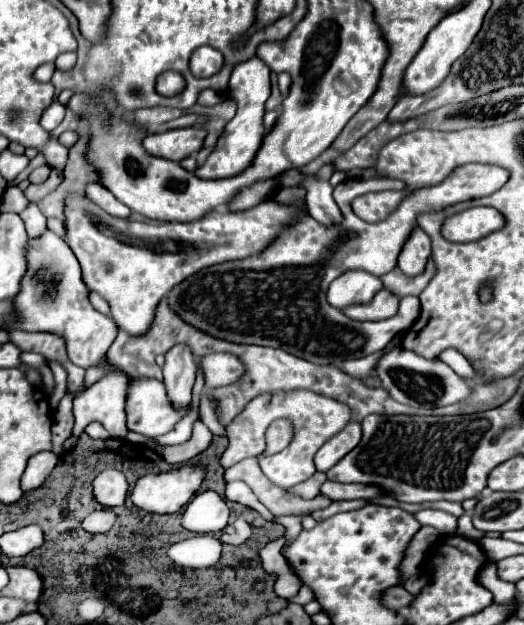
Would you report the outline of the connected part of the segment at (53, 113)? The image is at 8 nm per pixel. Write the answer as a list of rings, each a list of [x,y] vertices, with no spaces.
[[[53,102],[45,112],[43,112],[43,116],[41,116],[41,126],[47,130],[47,132],[51,132],[59,126],[61,120],[63,120],[63,116],[65,116],[65,106],[61,106],[59,102]]]

